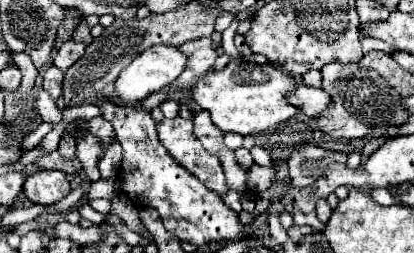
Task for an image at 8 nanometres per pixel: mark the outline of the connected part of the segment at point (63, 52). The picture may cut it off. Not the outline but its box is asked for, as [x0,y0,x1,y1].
[53,39,85,71]

